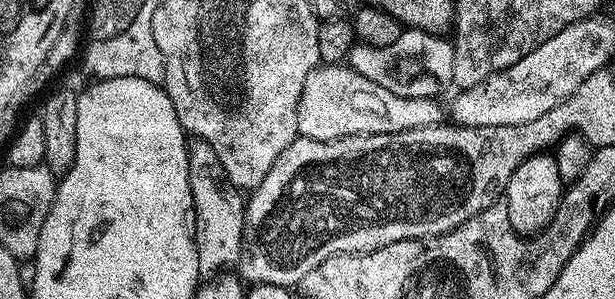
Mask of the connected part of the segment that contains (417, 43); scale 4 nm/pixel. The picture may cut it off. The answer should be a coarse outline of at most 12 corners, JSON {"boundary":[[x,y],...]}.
{"boundary":[[404,28],[357,44],[346,65],[397,96],[438,99],[453,76],[446,37]]}

